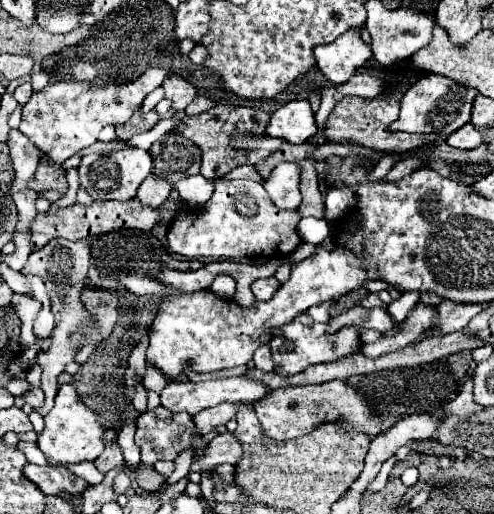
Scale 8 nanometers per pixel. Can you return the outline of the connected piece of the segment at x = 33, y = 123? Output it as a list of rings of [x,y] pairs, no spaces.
[[[156,67],[156,69],[148,69],[142,77],[122,87],[96,89],[76,81],[64,81],[64,83],[60,81],[46,85],[42,91],[34,93],[30,101],[24,105],[20,131],[44,153],[50,153],[52,163],[62,165],[68,157],[72,157],[80,149],[96,143],[98,133],[102,131],[104,125],[126,123],[132,117],[132,113],[142,105],[144,97],[150,91],[154,91],[168,75],[170,75],[170,67]]]

